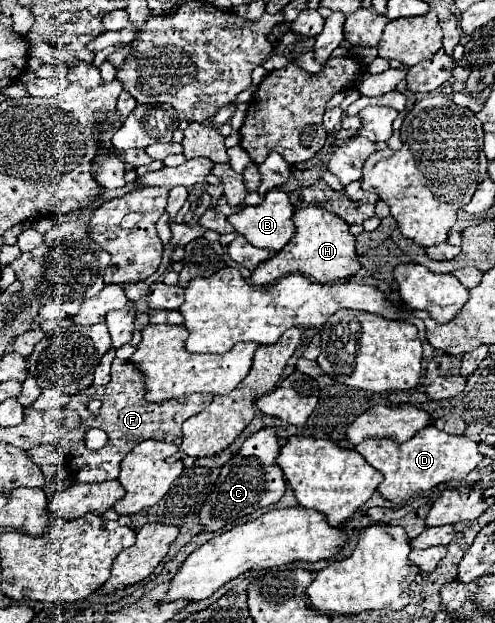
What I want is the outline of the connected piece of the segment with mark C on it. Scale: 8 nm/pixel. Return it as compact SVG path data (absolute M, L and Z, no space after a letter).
M263 428L243 442L239 454L235 454L221 468L221 474L215 482L215 490L209 494L207 502L203 504L203 508L199 512L201 524L205 526L205 530L219 532L233 520L249 516L249 514L281 500L281 496L285 494L285 488L287 488L287 480L285 480L283 470L275 462L279 450L281 450L281 444L279 444L279 436L277 436L275 428Z

